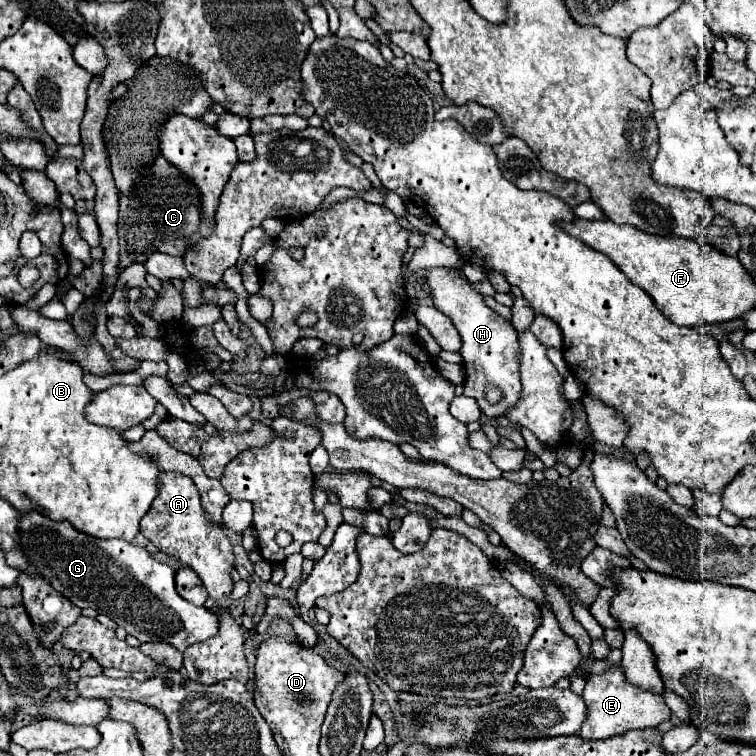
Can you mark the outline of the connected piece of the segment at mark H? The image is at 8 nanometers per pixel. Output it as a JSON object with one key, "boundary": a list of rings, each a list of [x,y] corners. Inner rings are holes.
{"boundary":[[[432,268],[426,274],[428,286],[432,290],[434,306],[444,312],[448,318],[452,318],[456,330],[462,336],[462,358],[464,358],[464,370],[466,370],[466,382],[464,382],[464,396],[470,396],[478,402],[480,410],[488,418],[496,418],[506,414],[510,406],[514,406],[520,398],[520,342],[518,332],[514,326],[498,316],[494,310],[490,310],[482,294],[478,294],[472,284],[464,278],[452,272],[450,268]],[[496,386],[502,392],[502,400],[496,404],[490,404],[486,400],[486,388]]]}

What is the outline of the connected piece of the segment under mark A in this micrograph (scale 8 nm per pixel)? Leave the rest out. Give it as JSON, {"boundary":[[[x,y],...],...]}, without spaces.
{"boundary":[[[162,472],[158,478],[158,494],[140,522],[140,532],[164,554],[174,556],[182,564],[190,566],[208,590],[208,598],[226,600],[232,590],[230,570],[234,568],[234,552],[224,528],[212,524],[204,508],[200,506],[198,488],[190,478],[176,472]]]}

